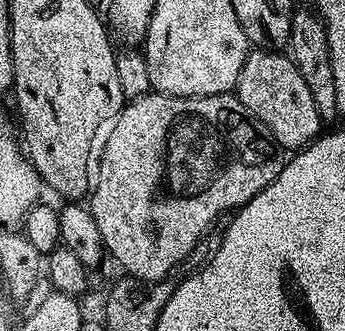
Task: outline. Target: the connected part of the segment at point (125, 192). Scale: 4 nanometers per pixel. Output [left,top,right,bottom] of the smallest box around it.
[87,90,283,282]

